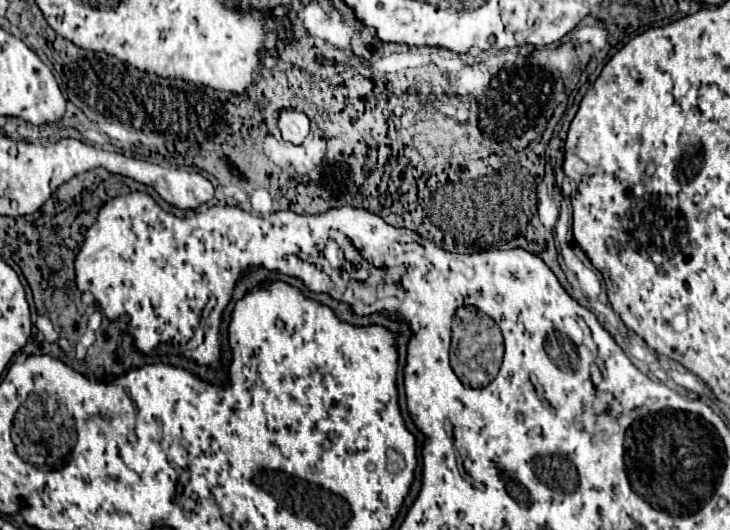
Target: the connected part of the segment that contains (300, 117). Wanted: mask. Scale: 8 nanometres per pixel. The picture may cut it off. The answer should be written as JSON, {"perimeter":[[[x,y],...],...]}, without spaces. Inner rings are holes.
{"perimeter":[[[280,111],[280,131],[282,131],[282,137],[290,143],[302,143],[310,131],[310,121],[304,113],[300,111]]]}

